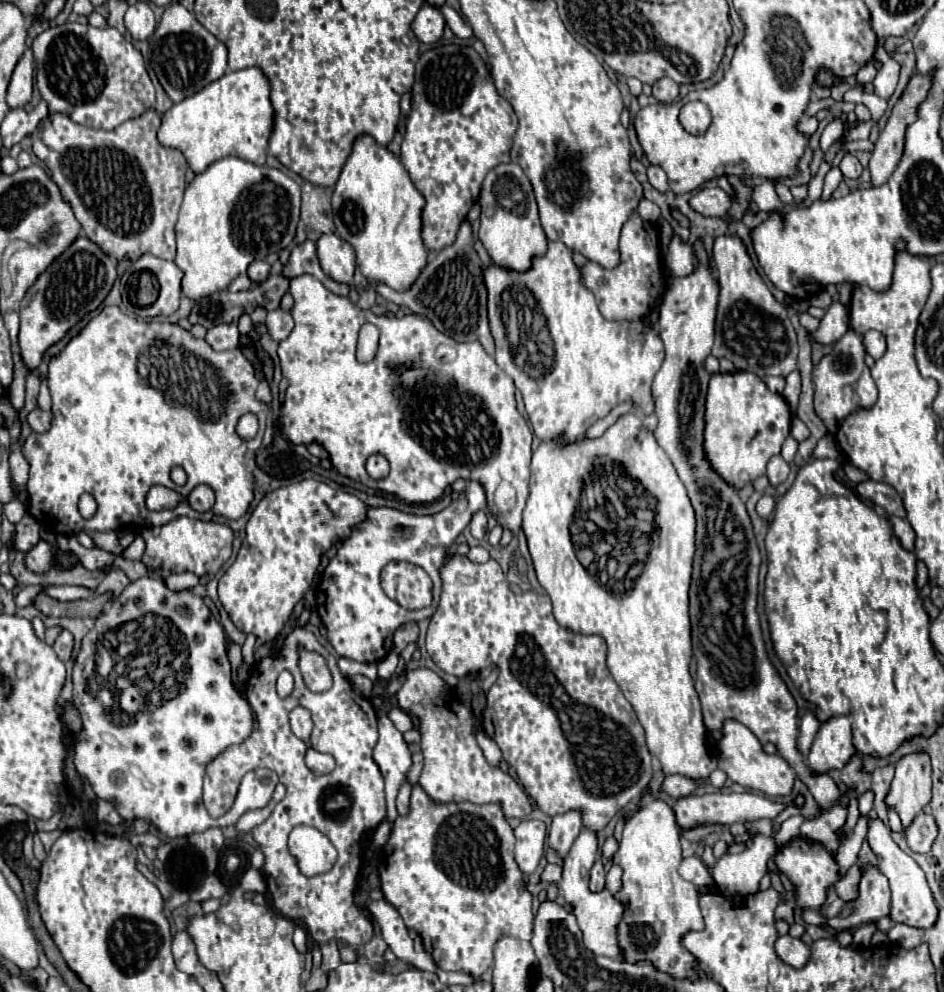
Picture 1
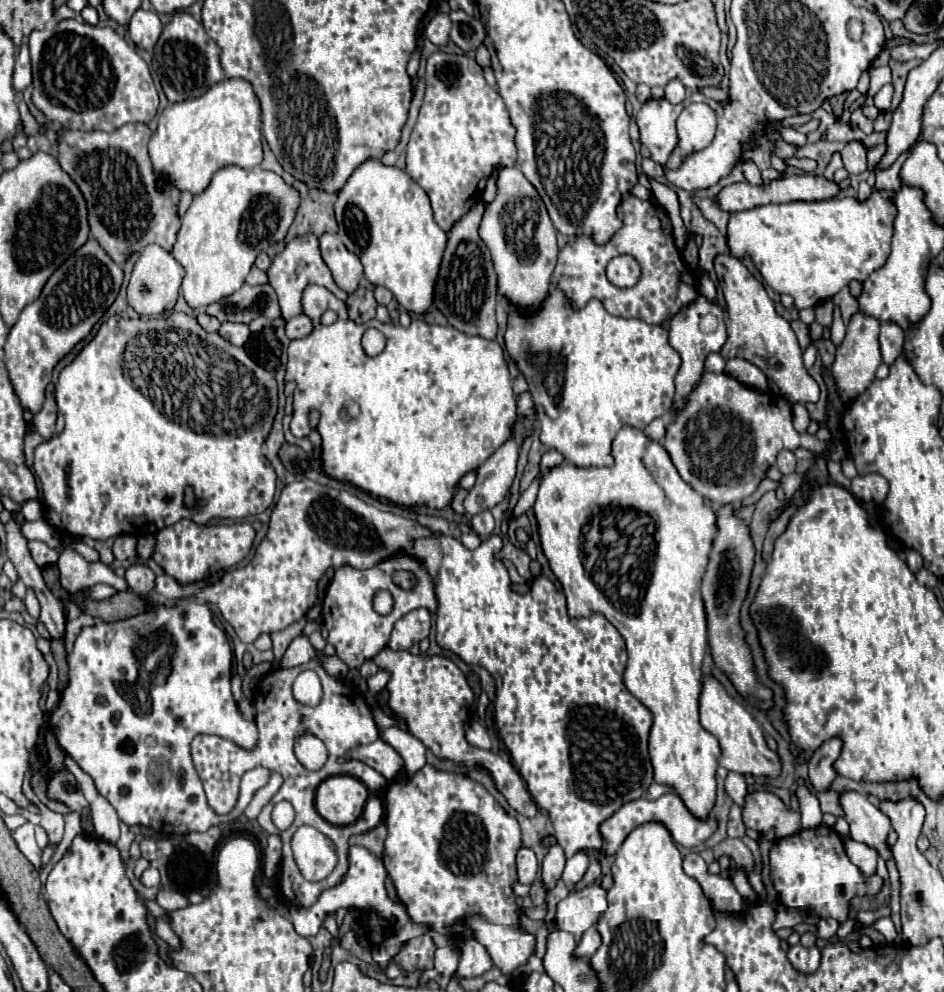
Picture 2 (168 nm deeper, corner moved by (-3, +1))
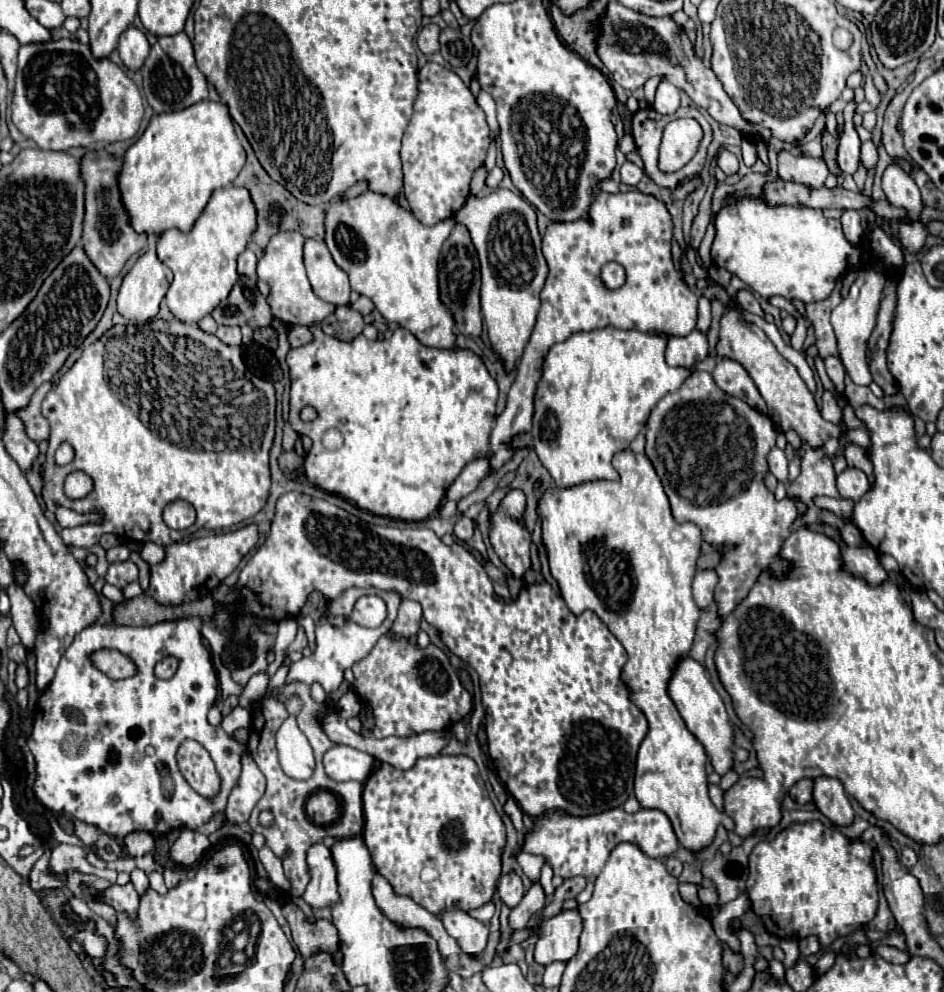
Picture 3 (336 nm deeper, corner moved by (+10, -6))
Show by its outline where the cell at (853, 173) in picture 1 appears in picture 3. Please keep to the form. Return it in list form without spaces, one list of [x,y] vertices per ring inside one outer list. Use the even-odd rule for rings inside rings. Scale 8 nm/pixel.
[[[851,100],[843,114],[845,114],[845,128],[839,136],[839,152],[837,152],[837,164],[841,168],[843,174],[853,174],[859,166],[859,146],[861,146],[861,140],[855,132],[855,126],[851,122],[853,114],[855,114],[855,100]]]

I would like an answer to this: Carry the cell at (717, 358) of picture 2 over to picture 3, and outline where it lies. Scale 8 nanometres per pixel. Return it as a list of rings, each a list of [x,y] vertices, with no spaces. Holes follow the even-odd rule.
[[[599,328],[591,332],[577,332],[565,342],[553,344],[543,358],[541,378],[535,390],[533,414],[533,450],[543,466],[561,488],[575,486],[589,480],[617,480],[619,474],[611,466],[615,452],[629,448],[631,440],[645,428],[651,408],[667,394],[677,390],[691,370],[673,368],[665,362],[667,338],[661,334],[645,334],[639,330]]]

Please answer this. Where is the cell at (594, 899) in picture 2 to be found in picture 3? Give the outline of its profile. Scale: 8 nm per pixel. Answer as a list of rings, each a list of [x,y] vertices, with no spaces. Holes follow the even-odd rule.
[[[561,910],[557,916],[539,924],[539,940],[535,944],[535,960],[543,966],[563,960],[567,962],[577,952],[583,918],[577,910]]]

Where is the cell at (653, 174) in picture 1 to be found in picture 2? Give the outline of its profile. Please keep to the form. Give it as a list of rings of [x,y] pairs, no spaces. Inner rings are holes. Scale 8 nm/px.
[[[642,159],[642,171],[644,171],[650,179],[656,179],[656,177],[664,175],[664,167],[662,167],[662,165],[656,165],[652,159]]]

